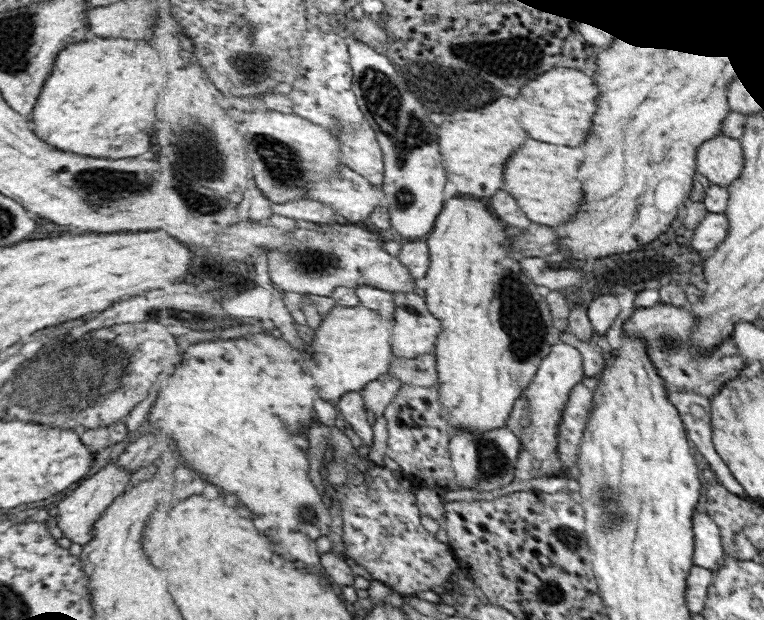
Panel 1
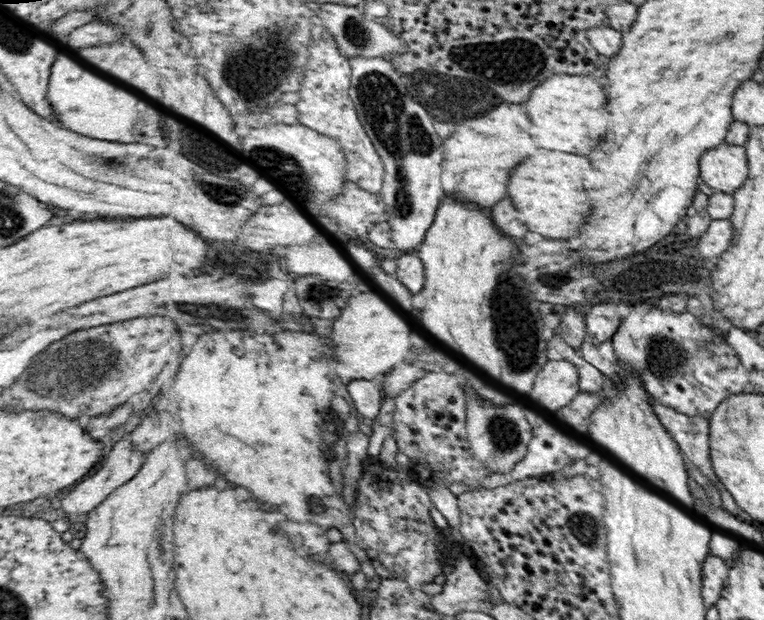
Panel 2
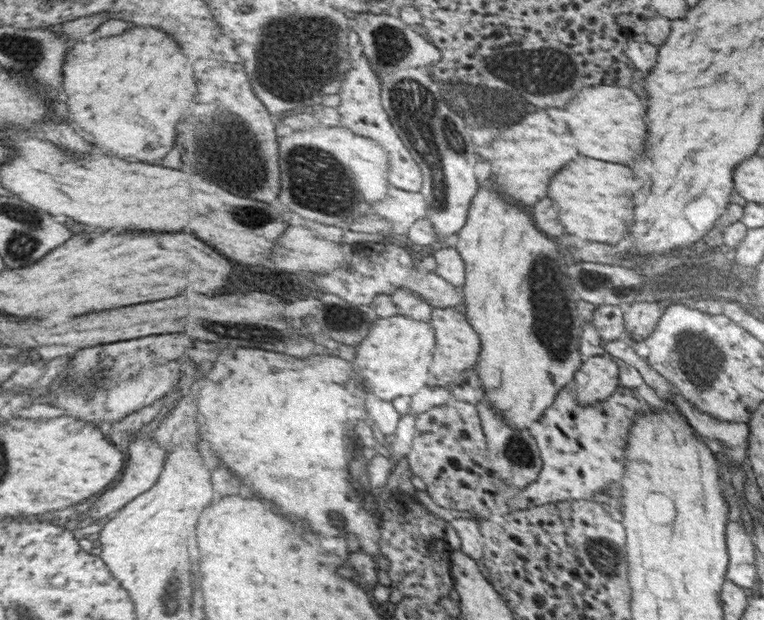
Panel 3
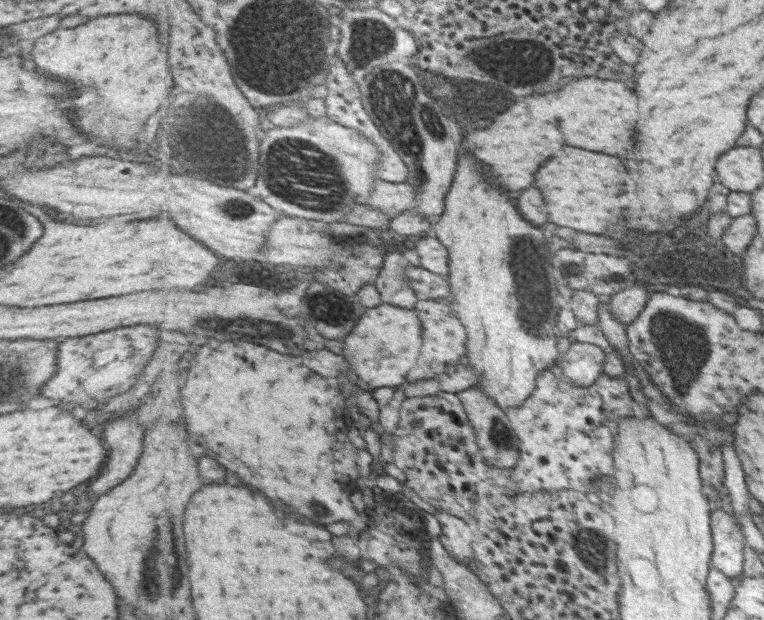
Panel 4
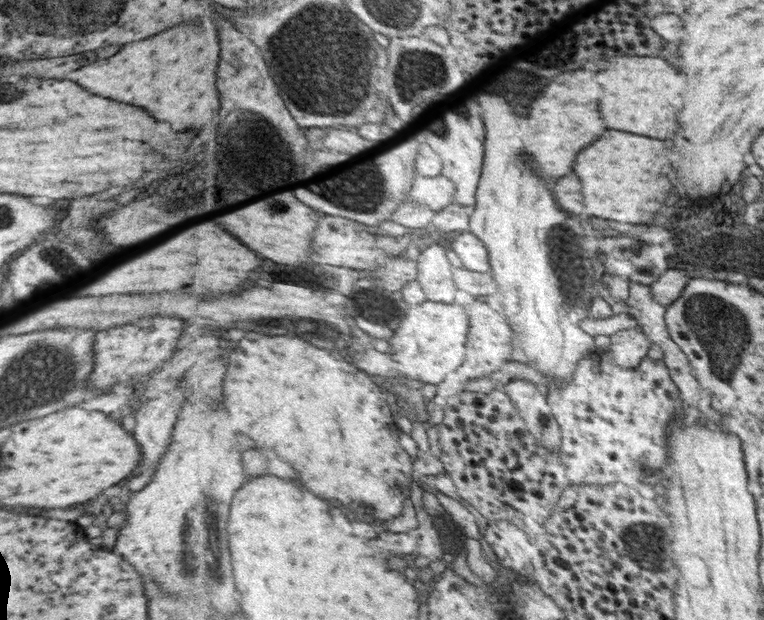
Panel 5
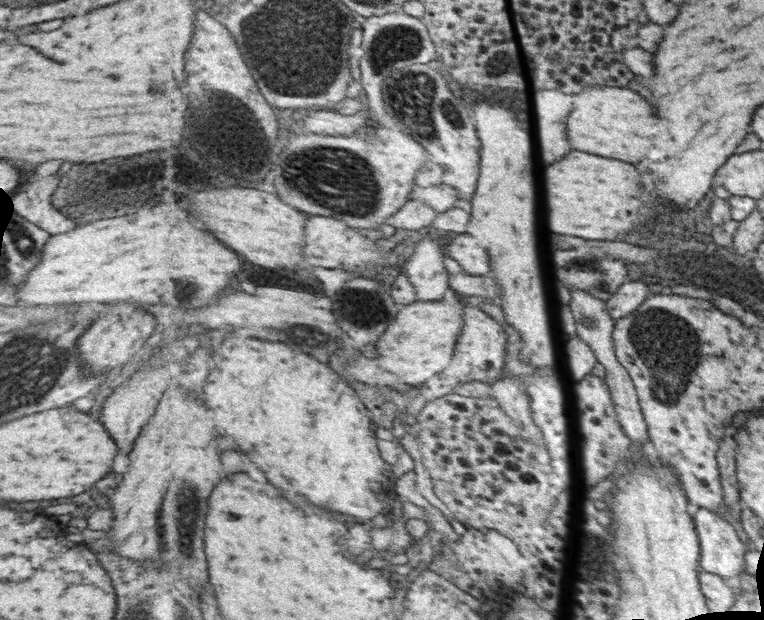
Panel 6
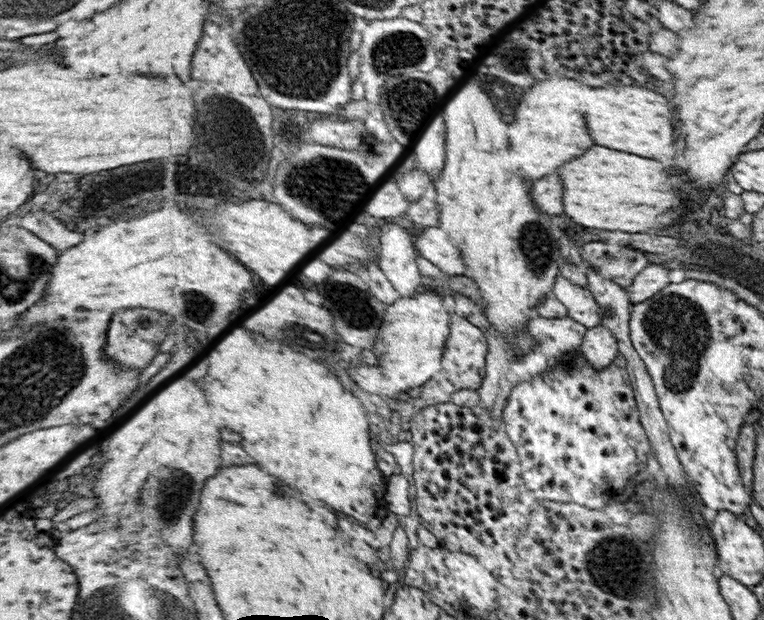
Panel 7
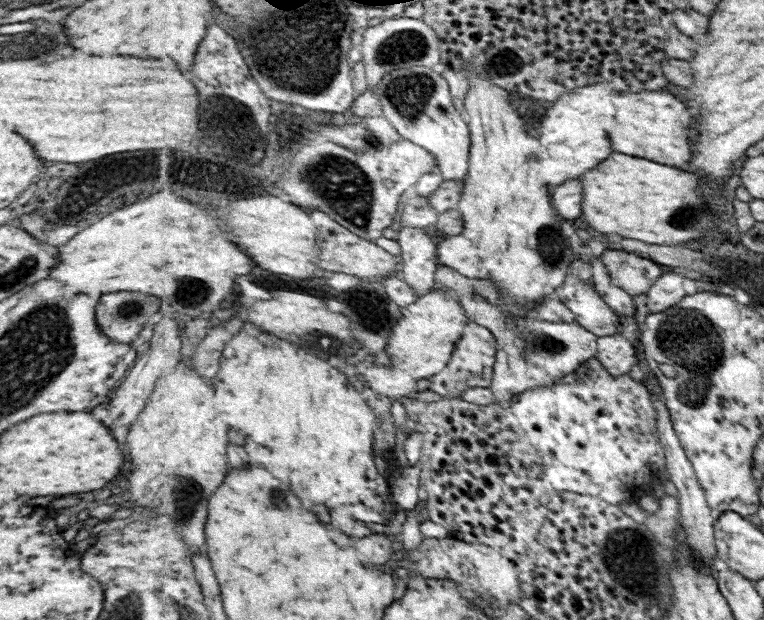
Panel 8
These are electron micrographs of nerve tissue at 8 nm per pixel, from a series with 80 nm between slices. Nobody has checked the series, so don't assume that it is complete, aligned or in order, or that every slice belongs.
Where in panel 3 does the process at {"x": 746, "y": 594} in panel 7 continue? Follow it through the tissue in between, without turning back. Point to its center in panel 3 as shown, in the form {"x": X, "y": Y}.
{"x": 736, "y": 600}

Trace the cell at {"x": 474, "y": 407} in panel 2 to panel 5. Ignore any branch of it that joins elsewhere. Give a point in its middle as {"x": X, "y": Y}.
{"x": 536, "y": 407}

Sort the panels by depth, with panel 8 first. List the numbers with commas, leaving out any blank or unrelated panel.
8, 7, 6, 5, 4, 3, 2, 1

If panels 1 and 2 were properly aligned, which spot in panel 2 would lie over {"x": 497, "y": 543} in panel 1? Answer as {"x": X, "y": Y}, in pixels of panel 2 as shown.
{"x": 505, "y": 532}

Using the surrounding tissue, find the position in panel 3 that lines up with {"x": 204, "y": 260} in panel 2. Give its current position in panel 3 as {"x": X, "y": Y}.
{"x": 220, "y": 278}

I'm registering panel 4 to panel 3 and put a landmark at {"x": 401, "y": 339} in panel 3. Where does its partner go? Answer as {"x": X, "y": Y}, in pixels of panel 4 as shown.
{"x": 378, "y": 329}

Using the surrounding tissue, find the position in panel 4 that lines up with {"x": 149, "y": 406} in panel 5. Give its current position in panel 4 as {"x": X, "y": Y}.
{"x": 119, "y": 408}

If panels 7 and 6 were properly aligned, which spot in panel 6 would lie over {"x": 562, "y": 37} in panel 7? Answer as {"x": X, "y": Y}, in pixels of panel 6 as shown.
{"x": 564, "y": 48}

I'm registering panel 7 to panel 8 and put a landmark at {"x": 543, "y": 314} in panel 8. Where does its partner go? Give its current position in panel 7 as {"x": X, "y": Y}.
{"x": 536, "y": 309}

